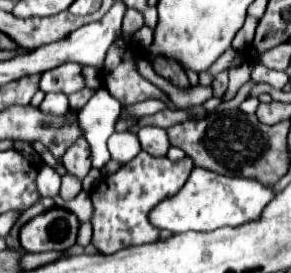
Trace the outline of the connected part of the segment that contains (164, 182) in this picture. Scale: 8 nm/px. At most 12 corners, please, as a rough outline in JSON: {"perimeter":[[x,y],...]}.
{"perimeter":[[141,151],[95,189],[93,247],[157,241],[147,213],[193,163]]}

